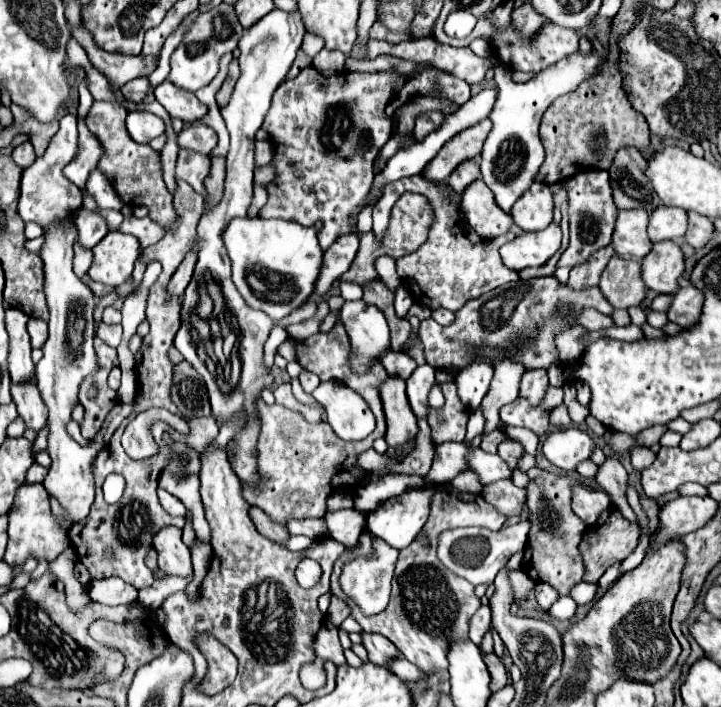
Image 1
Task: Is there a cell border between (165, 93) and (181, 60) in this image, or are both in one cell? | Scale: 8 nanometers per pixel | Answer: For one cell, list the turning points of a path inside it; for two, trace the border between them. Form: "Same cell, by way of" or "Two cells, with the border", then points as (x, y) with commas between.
Two cells, with the border (168, 79), (172, 83), (174, 83), (174, 85), (178, 85), (178, 87), (181, 87), (183, 90), (195, 93)

